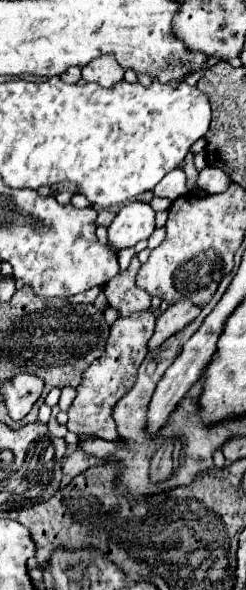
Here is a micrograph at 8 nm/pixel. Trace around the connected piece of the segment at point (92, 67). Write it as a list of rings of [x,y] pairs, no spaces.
[[[98,57],[96,61],[90,61],[82,69],[82,79],[88,83],[98,83],[104,89],[112,89],[120,79],[124,77],[124,71],[112,57]]]

